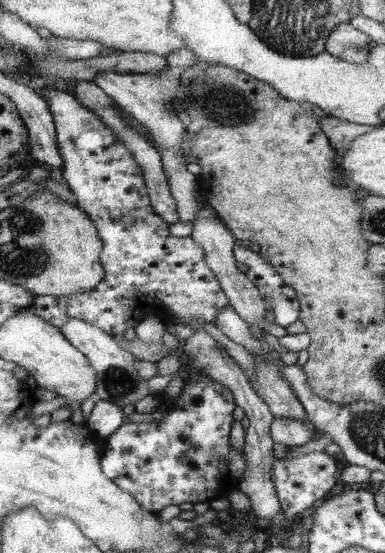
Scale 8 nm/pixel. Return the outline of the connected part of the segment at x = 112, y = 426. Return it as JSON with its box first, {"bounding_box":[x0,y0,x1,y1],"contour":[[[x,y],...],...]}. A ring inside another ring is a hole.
{"bounding_box":[84,400,124,441],"contour":[[[99,400],[84,426],[94,432],[97,439],[103,441],[110,434],[114,434],[124,422],[123,408],[108,400]]]}

